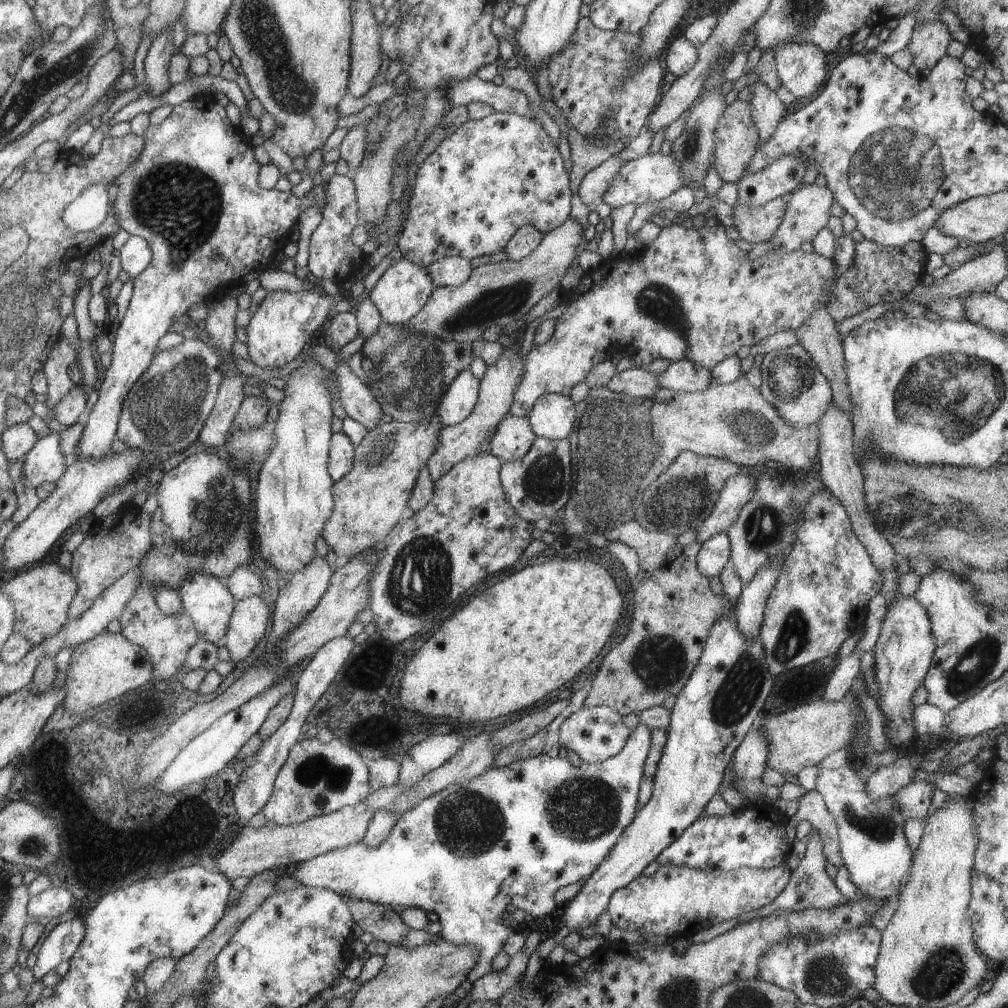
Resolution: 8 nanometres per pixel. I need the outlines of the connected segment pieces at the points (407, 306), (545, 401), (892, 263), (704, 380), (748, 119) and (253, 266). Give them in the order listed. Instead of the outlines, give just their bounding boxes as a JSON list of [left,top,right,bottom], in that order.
[[370,257,435,326],[527,395,576,439],[828,239,927,322],[656,359,714,392],[714,99,759,184],[76,97,326,458]]

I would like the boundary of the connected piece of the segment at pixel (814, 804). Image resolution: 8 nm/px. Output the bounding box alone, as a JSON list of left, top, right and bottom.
[788,790,844,870]

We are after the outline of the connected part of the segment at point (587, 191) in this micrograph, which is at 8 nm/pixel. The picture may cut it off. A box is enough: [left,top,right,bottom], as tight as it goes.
[578,154,625,205]

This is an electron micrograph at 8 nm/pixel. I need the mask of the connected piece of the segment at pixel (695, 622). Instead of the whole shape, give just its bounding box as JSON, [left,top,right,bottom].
[584,541,734,716]

